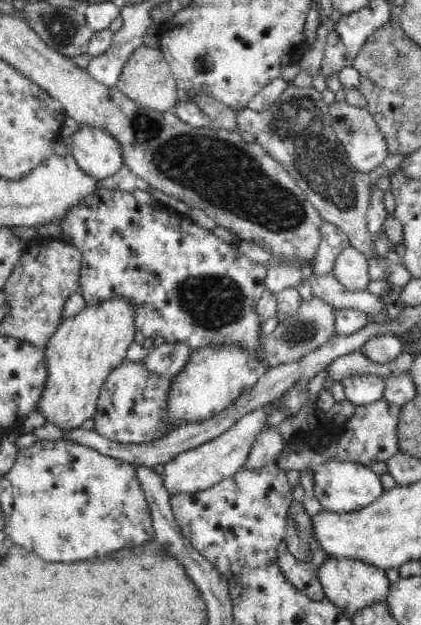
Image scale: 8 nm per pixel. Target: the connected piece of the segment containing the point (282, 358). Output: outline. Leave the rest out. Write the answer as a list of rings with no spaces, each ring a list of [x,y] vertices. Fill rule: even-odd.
[[[313,296],[311,300],[301,302],[297,316],[279,322],[276,329],[264,339],[264,348],[270,367],[301,361],[307,354],[317,350],[334,334],[335,311],[330,304]]]

